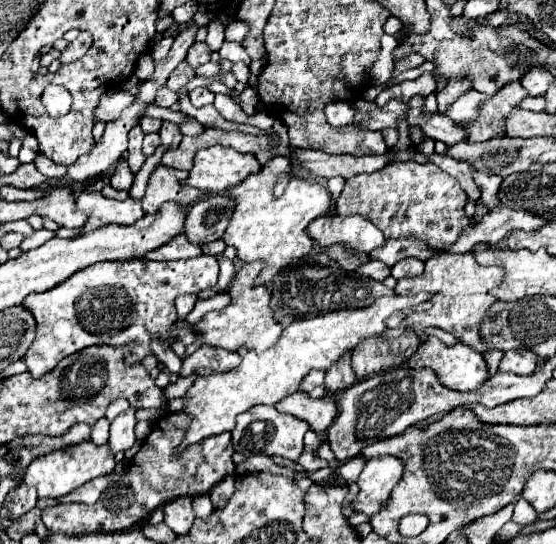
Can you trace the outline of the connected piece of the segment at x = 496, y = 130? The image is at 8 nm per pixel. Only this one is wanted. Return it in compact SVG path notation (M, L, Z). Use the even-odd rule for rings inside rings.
M511 82L499 90L483 108L479 114L479 118L471 124L463 124L461 128L465 128L469 132L469 142L483 142L489 138L499 138L499 136L507 136L503 134L503 126L507 120L507 114L517 108L521 104L523 98L527 98L527 90L521 86L520 82Z

